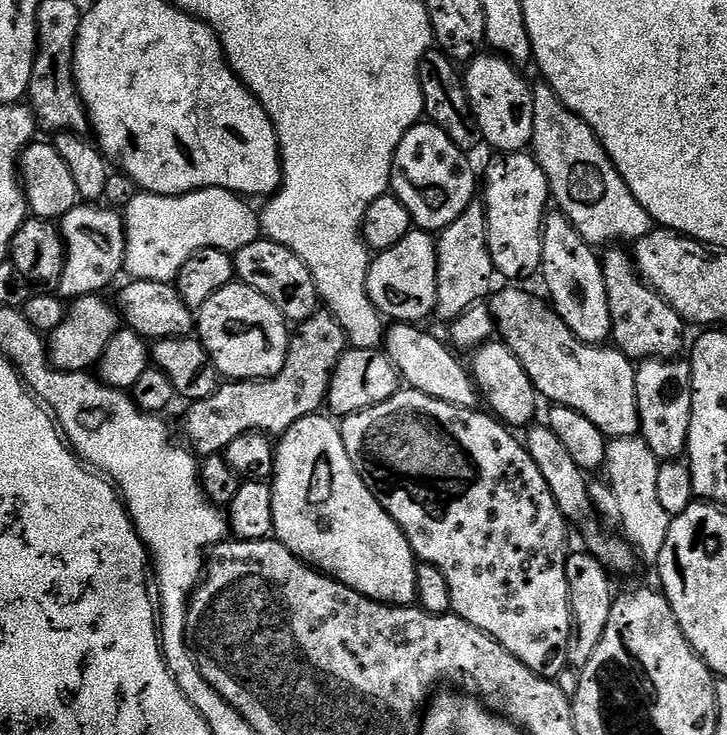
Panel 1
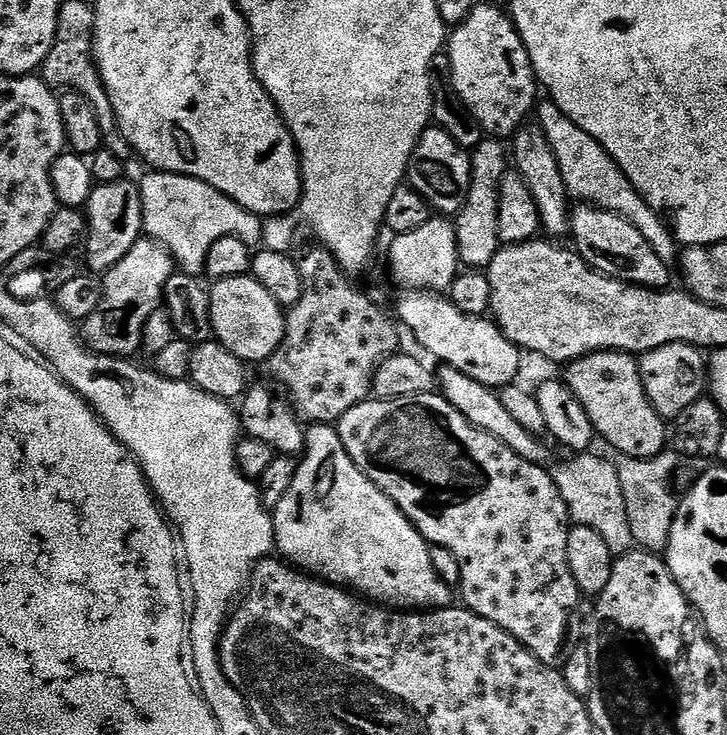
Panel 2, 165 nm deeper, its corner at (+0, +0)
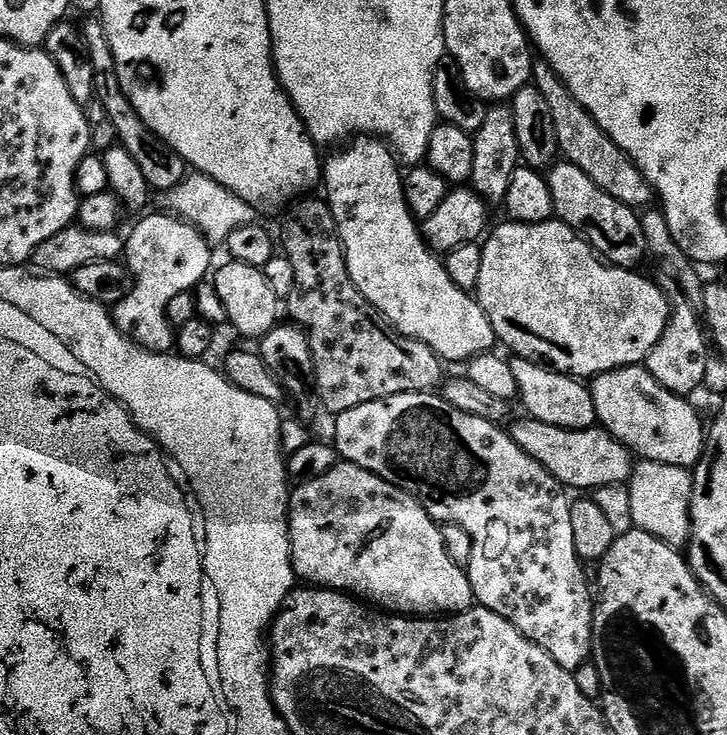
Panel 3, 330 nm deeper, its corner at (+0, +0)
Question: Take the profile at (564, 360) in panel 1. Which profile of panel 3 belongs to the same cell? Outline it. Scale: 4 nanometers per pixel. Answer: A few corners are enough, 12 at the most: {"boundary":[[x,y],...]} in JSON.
{"boundary":[[647,367],[590,384],[633,457],[695,469],[706,424]]}

